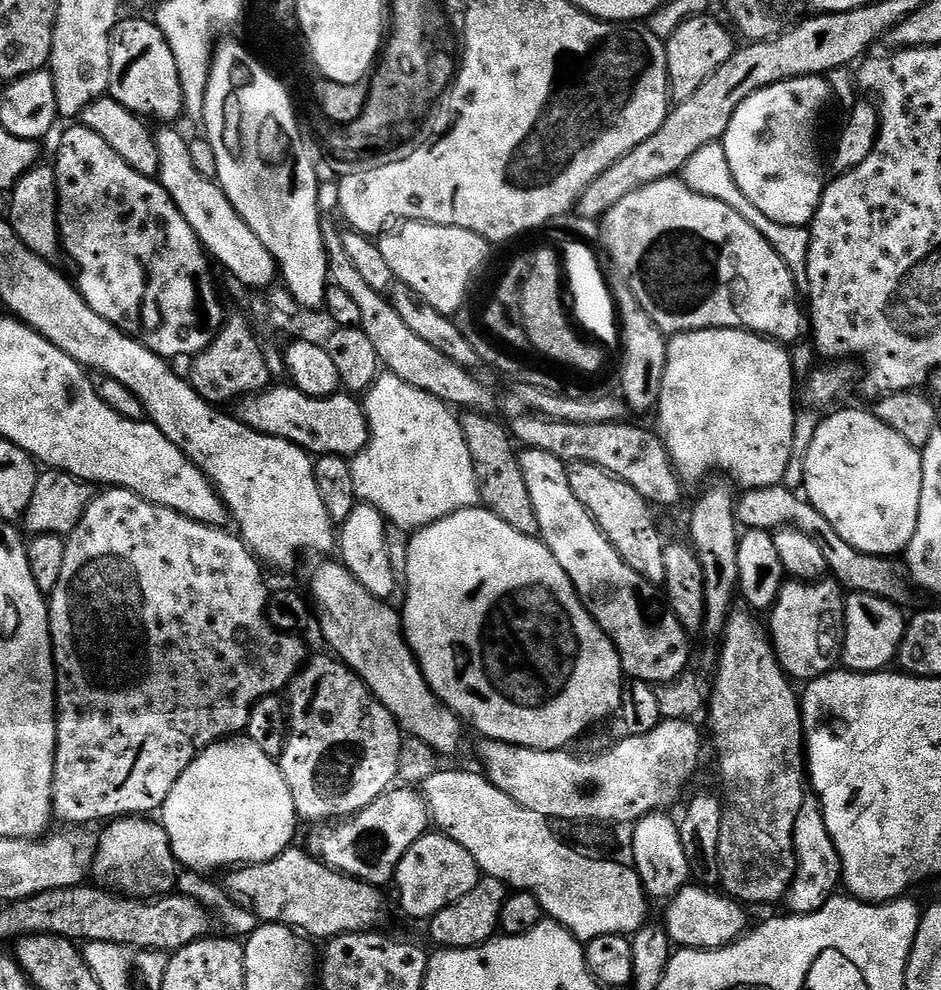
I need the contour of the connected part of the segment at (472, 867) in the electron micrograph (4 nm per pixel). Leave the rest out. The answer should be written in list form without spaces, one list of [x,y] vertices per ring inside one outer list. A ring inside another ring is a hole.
[[[432,830],[414,842],[414,846],[410,846],[410,850],[406,850],[400,859],[394,877],[394,889],[400,895],[400,904],[405,914],[424,922],[438,914],[438,910],[446,910],[446,906],[458,902],[462,894],[470,894],[480,879],[482,873],[470,850],[458,846],[458,842],[439,831]]]

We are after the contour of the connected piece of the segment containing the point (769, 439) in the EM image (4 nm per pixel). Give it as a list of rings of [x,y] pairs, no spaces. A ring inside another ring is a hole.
[[[703,328],[693,332],[677,332],[668,340],[668,353],[666,354],[666,370],[662,374],[662,390],[660,391],[660,428],[658,435],[664,441],[668,456],[672,459],[672,466],[685,485],[691,486],[695,480],[704,482],[713,474],[723,474],[733,485],[741,489],[769,488],[781,483],[790,463],[791,446],[794,445],[794,424],[798,413],[796,396],[798,400],[798,381],[792,373],[792,362],[789,349],[781,344],[744,328]]]

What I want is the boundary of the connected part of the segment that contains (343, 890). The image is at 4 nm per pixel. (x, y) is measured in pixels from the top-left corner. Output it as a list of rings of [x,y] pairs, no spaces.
[[[293,846],[284,851],[278,858],[265,864],[249,864],[237,866],[227,873],[222,881],[222,887],[236,903],[244,908],[251,908],[257,921],[266,924],[285,924],[294,928],[305,937],[317,936],[321,942],[327,942],[334,936],[345,936],[351,932],[371,933],[388,916],[388,904],[379,887],[374,884],[364,884],[352,876],[329,868],[321,860],[310,855],[303,847]]]

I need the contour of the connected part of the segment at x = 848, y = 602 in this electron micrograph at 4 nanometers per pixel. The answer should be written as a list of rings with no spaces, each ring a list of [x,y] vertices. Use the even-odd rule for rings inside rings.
[[[865,592],[851,593],[844,601],[844,655],[842,664],[850,672],[883,672],[900,655],[906,616],[891,600]]]

